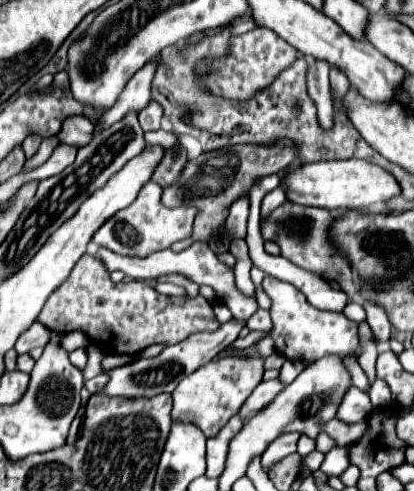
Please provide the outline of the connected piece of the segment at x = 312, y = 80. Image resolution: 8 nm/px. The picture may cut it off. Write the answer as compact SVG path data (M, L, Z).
M308 60L308 72L306 72L306 86L310 98L318 106L318 122L324 128L332 126L334 116L334 100L330 94L330 82L328 82L328 62L316 62Z

